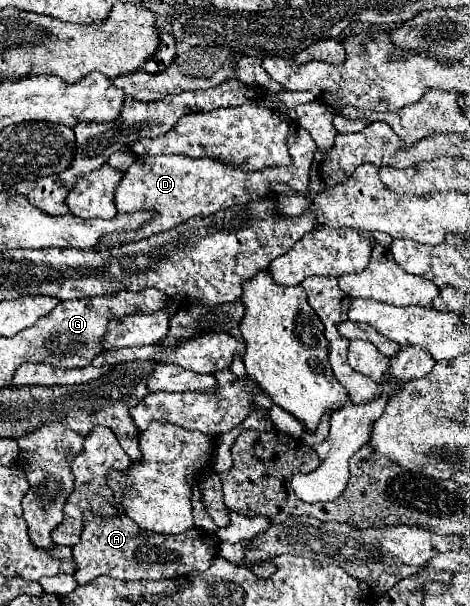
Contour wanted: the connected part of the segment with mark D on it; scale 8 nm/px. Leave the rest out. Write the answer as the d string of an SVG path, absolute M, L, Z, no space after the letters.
M290 121L290 133L288 133L288 151L292 157L292 163L286 167L268 167L256 173L246 173L244 169L236 169L234 165L224 165L210 157L186 157L186 155L160 155L160 157L136 157L134 165L124 173L120 185L116 187L116 207L120 213L130 211L144 211L152 209L154 219L148 221L148 225L142 225L136 231L130 233L112 233L100 241L100 247L108 245L120 245L128 241L140 241L146 237L152 237L160 231L168 231L190 217L196 215L212 215L216 211L222 211L232 205L248 203L254 193L256 197L266 197L270 193L270 183L284 183L290 189L294 189L300 195L308 195L308 183L310 183L310 165L314 161L316 143L312 141L310 133L304 131L304 127Z

